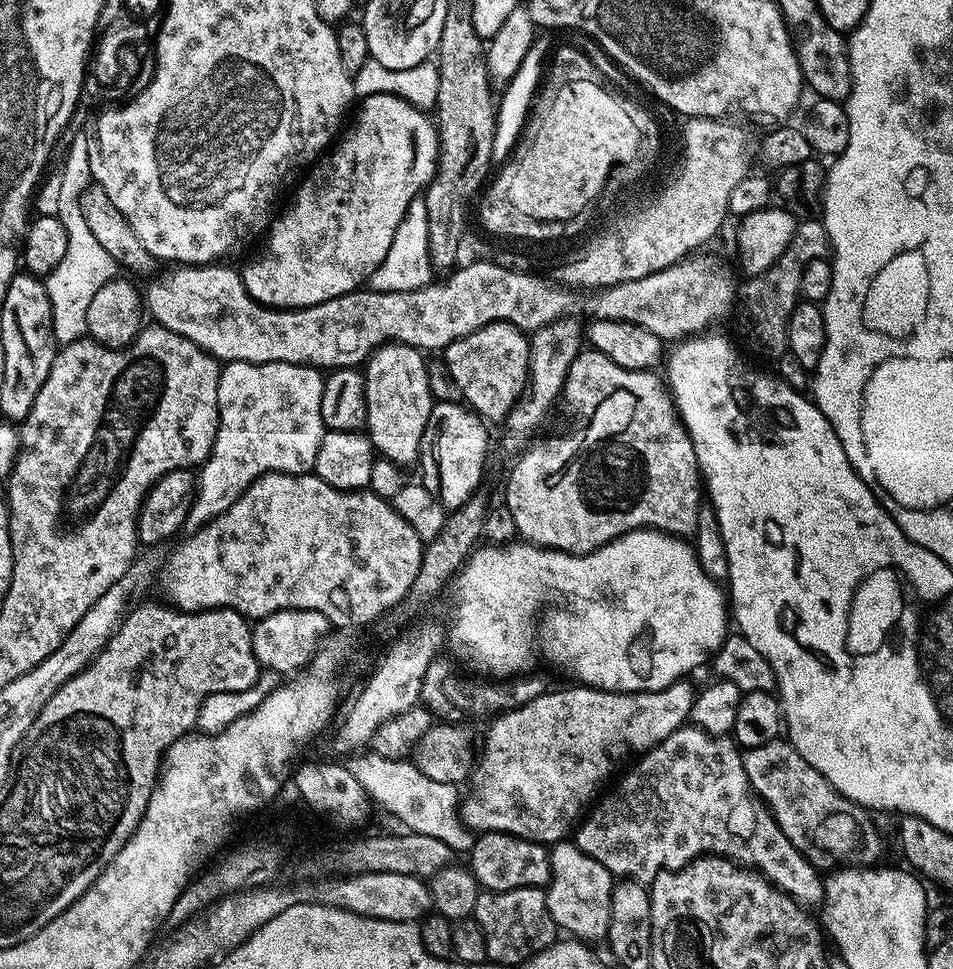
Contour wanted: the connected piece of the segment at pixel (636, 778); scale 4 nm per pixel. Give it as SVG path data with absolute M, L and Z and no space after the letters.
M685 726L674 730L670 738L644 753L632 766L617 782L616 789L596 809L593 807L587 813L588 821L586 816L574 832L574 843L594 858L594 862L602 862L613 877L648 886L658 873L685 868L700 856L725 856L727 860L759 872L800 904L823 905L824 881L821 873L816 873L819 872L817 865L810 863L792 845L767 807L750 795L744 757L731 735L715 736L701 728Z

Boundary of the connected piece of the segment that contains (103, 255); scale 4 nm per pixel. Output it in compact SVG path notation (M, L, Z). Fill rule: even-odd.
M80 132L72 136L72 145L64 156L64 165L60 168L60 185L56 188L56 208L54 214L62 222L66 230L66 255L62 262L54 266L54 270L46 277L50 310L52 311L52 338L57 345L63 346L85 337L88 331L86 326L86 310L93 300L94 294L106 286L118 272L117 264L98 244L96 238L86 226L82 216L80 199L86 189L94 184L90 170L89 137Z

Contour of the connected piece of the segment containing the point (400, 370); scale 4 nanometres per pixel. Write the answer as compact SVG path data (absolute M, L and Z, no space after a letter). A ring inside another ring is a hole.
M389 342L376 349L363 365L364 397L366 398L366 435L372 447L383 459L401 466L415 465L420 459L420 443L430 418L434 403L430 386L427 385L428 364L421 349L411 348L405 344Z

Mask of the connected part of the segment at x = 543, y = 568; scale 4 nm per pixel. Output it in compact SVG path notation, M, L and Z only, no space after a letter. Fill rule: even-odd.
M635 528L632 532L627 532L621 536L616 536L608 544L603 544L598 550L588 552L584 556L574 556L571 552L557 552L554 548L542 548L538 544L529 544L527 542L513 542L510 544L502 544L499 546L480 546L472 552L471 556L464 561L463 567L460 568L458 575L455 577L454 585L456 584L456 605L452 608L452 621L446 624L446 640L447 643L452 643L452 648L461 656L464 660L469 660L472 664L477 664L484 672L493 672L493 677L496 678L516 678L528 668L528 635L531 634L532 628L536 628L536 648L540 651L540 656L548 664L557 664L560 668L565 668L566 671L572 672L573 681L579 682L585 688L605 688L608 692L653 692L654 690L662 690L666 686L675 684L676 681L685 679L695 668L700 668L709 663L712 657L719 652L720 648L724 644L725 636L729 635L730 632L730 608L726 603L726 592L723 587L717 581L710 579L702 566L698 562L696 557L695 547L687 539L671 536L668 532L660 532L657 528Z

